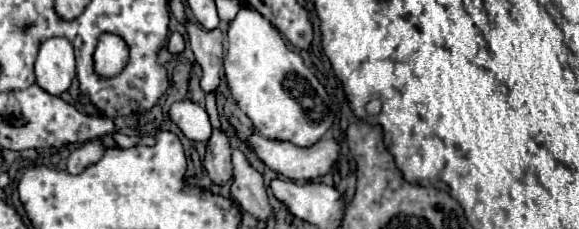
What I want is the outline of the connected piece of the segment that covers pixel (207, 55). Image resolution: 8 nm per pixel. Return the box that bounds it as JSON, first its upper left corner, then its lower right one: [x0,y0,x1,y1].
[185,19,222,92]

